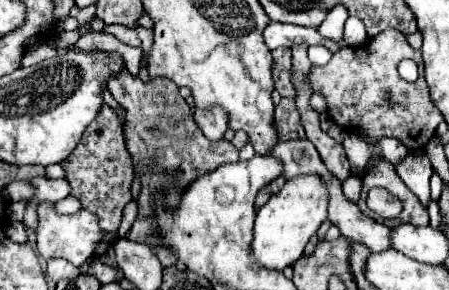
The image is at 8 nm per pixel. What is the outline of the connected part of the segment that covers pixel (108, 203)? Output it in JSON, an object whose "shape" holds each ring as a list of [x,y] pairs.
{"shape":[[[104,106],[98,118],[86,128],[82,140],[62,162],[66,170],[66,180],[72,186],[72,196],[76,196],[82,202],[82,208],[94,212],[100,218],[100,226],[106,232],[116,234],[122,218],[124,206],[132,200],[132,160],[124,144],[124,134],[122,134],[122,124],[124,118],[112,110],[110,106]]]}

